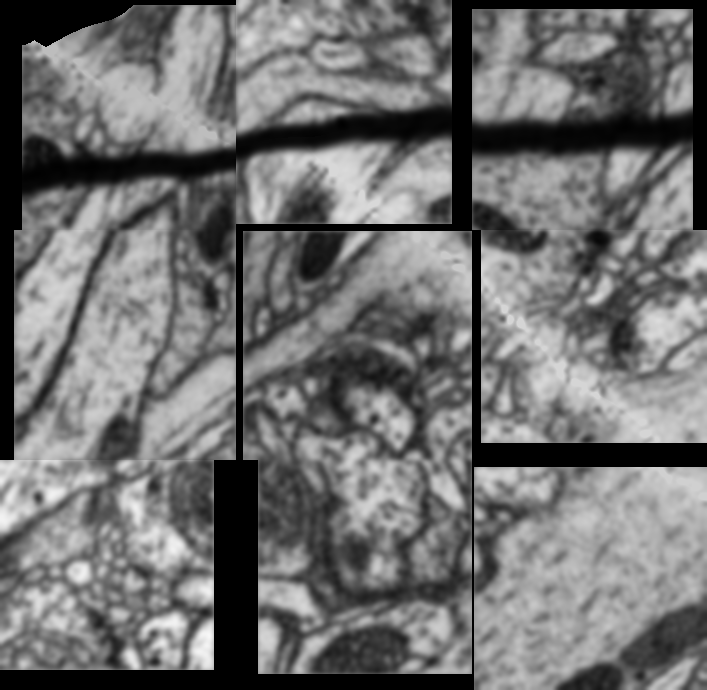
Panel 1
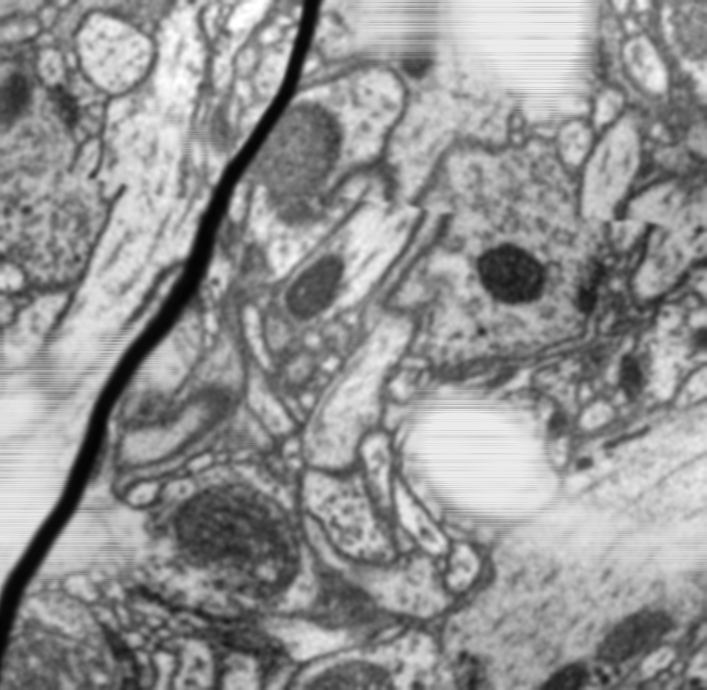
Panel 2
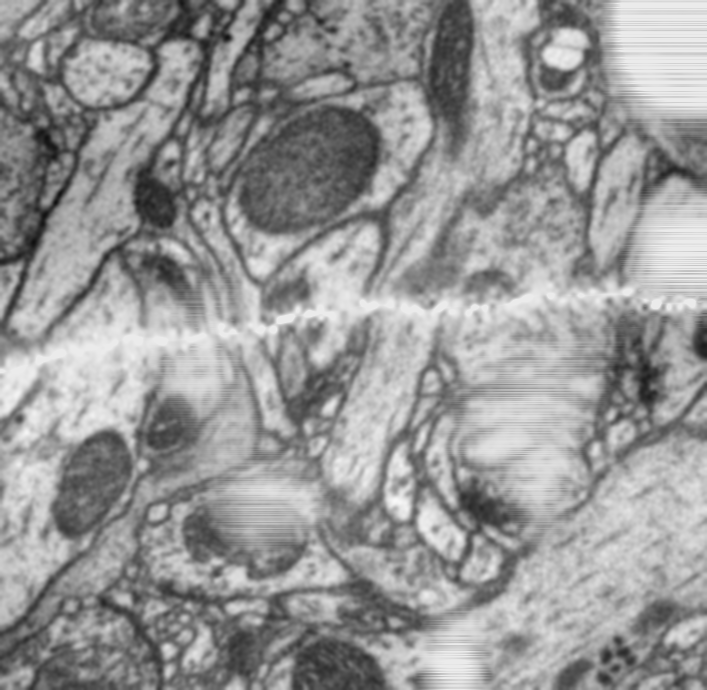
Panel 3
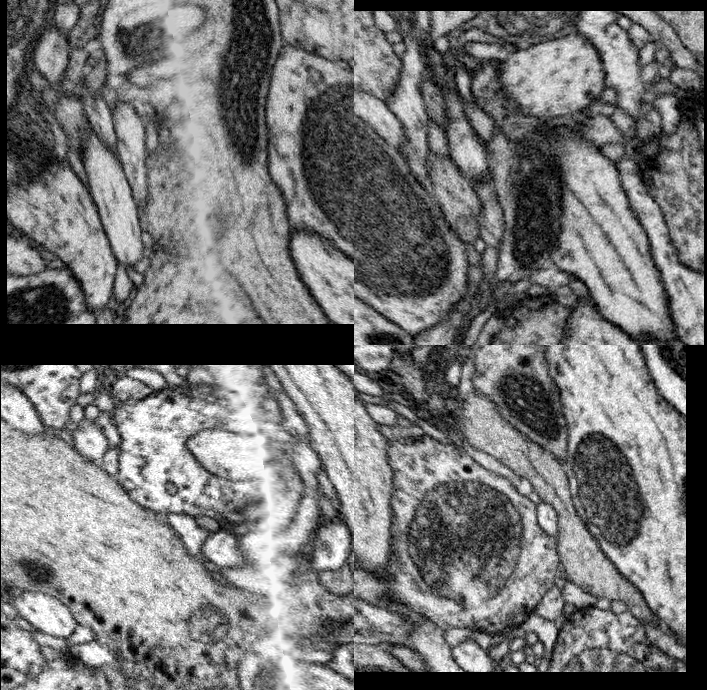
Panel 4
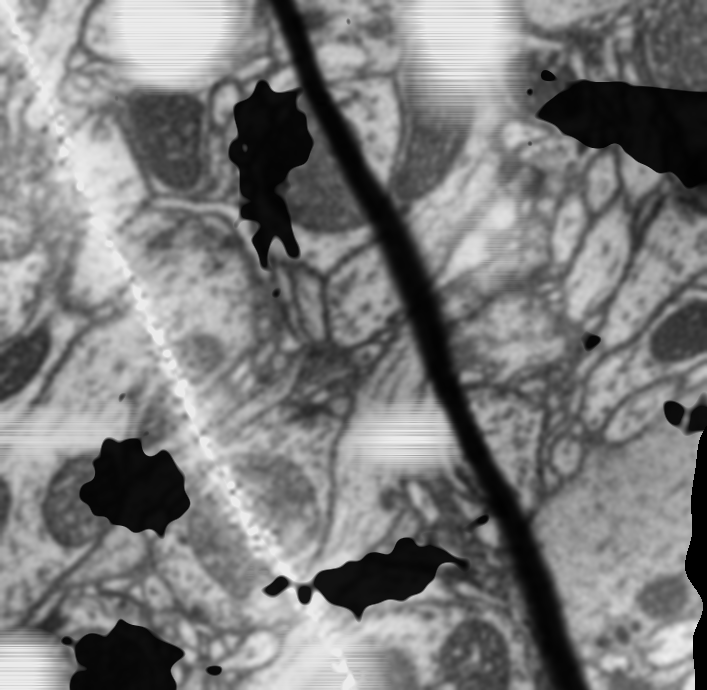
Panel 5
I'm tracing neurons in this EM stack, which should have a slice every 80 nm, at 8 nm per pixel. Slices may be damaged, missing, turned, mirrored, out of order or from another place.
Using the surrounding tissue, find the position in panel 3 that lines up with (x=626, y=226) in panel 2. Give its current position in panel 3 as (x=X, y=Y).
(x=614, y=212)

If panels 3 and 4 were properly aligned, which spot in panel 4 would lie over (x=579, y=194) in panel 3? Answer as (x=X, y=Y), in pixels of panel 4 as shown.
(x=133, y=164)

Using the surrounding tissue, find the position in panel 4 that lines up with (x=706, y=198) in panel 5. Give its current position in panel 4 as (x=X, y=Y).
(x=31, y=174)

